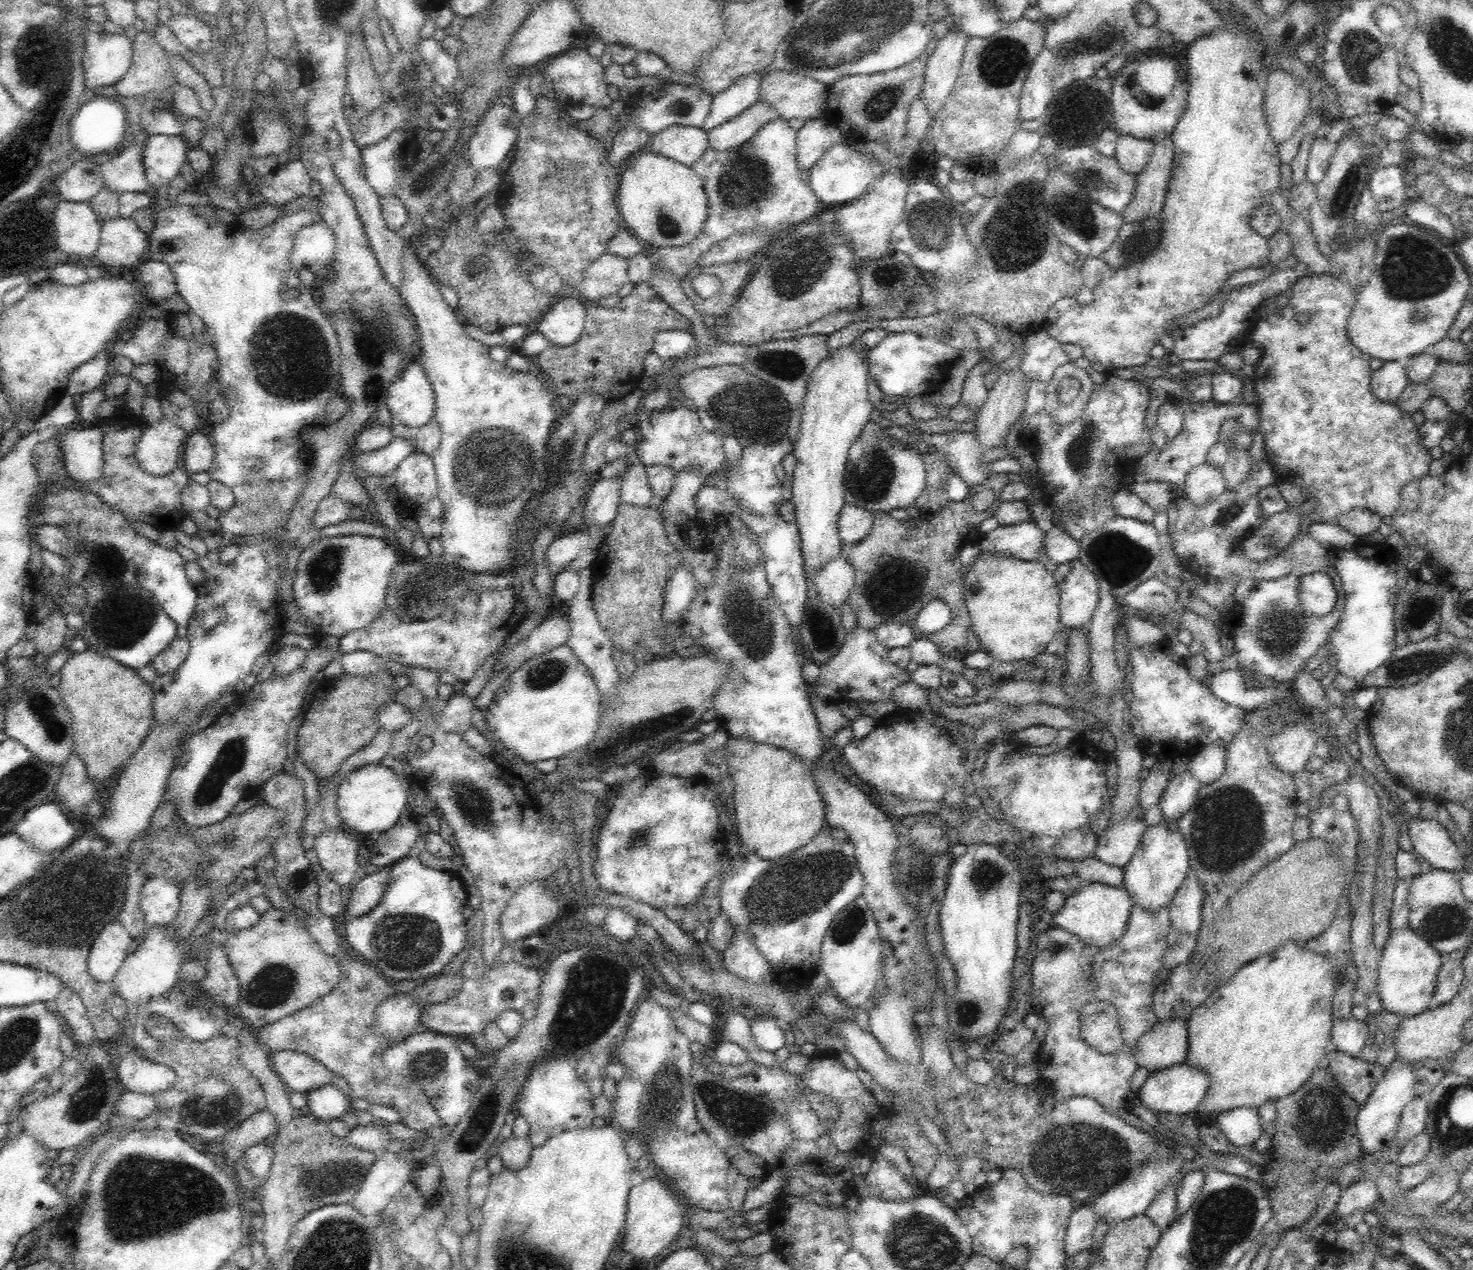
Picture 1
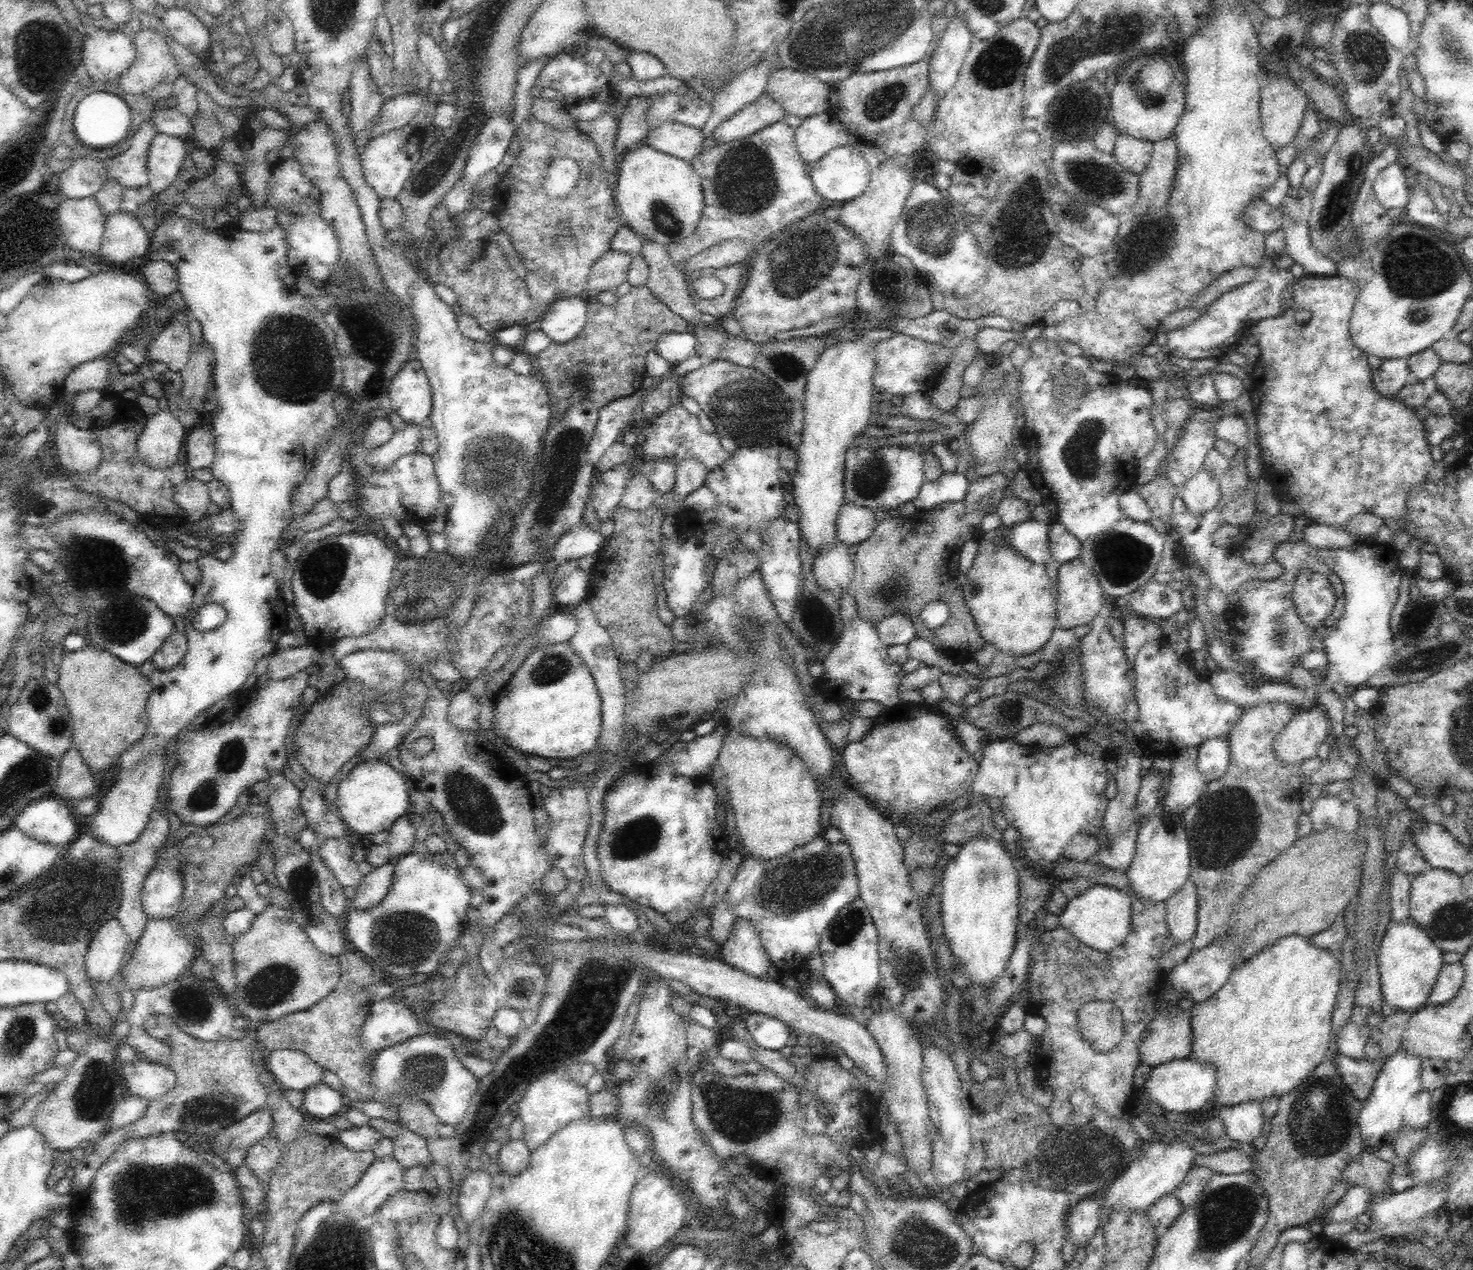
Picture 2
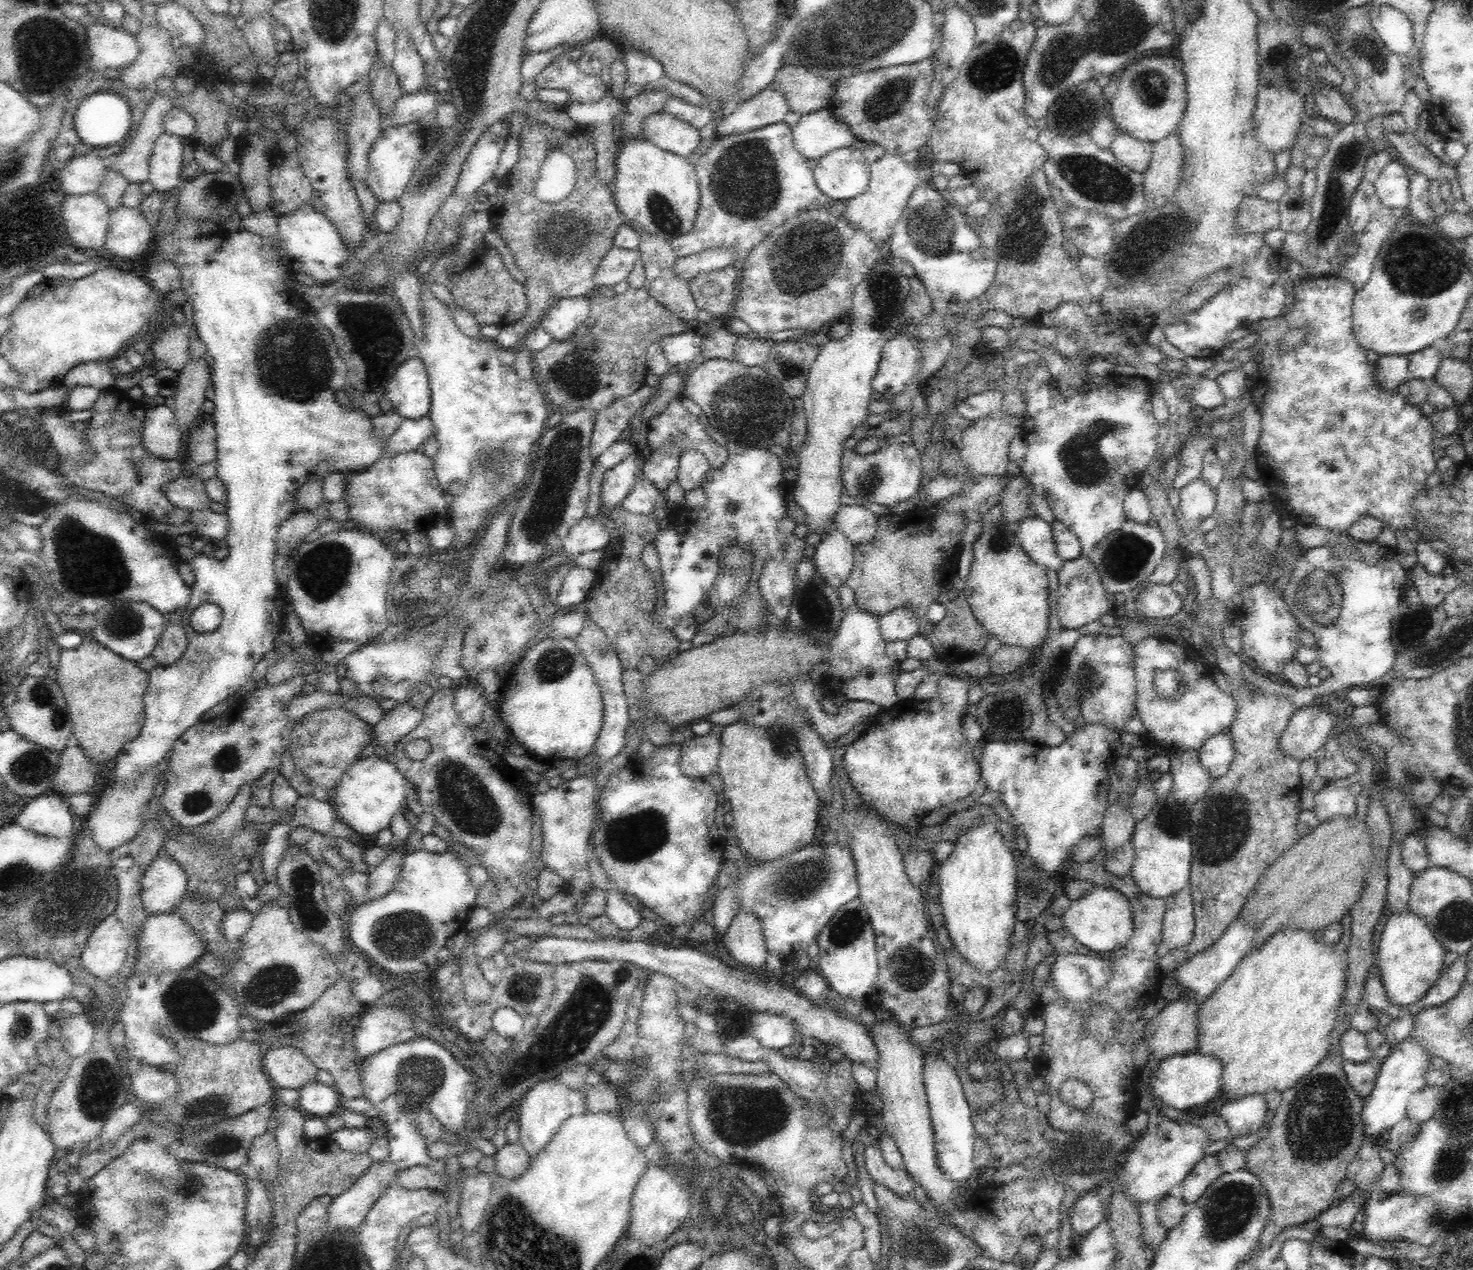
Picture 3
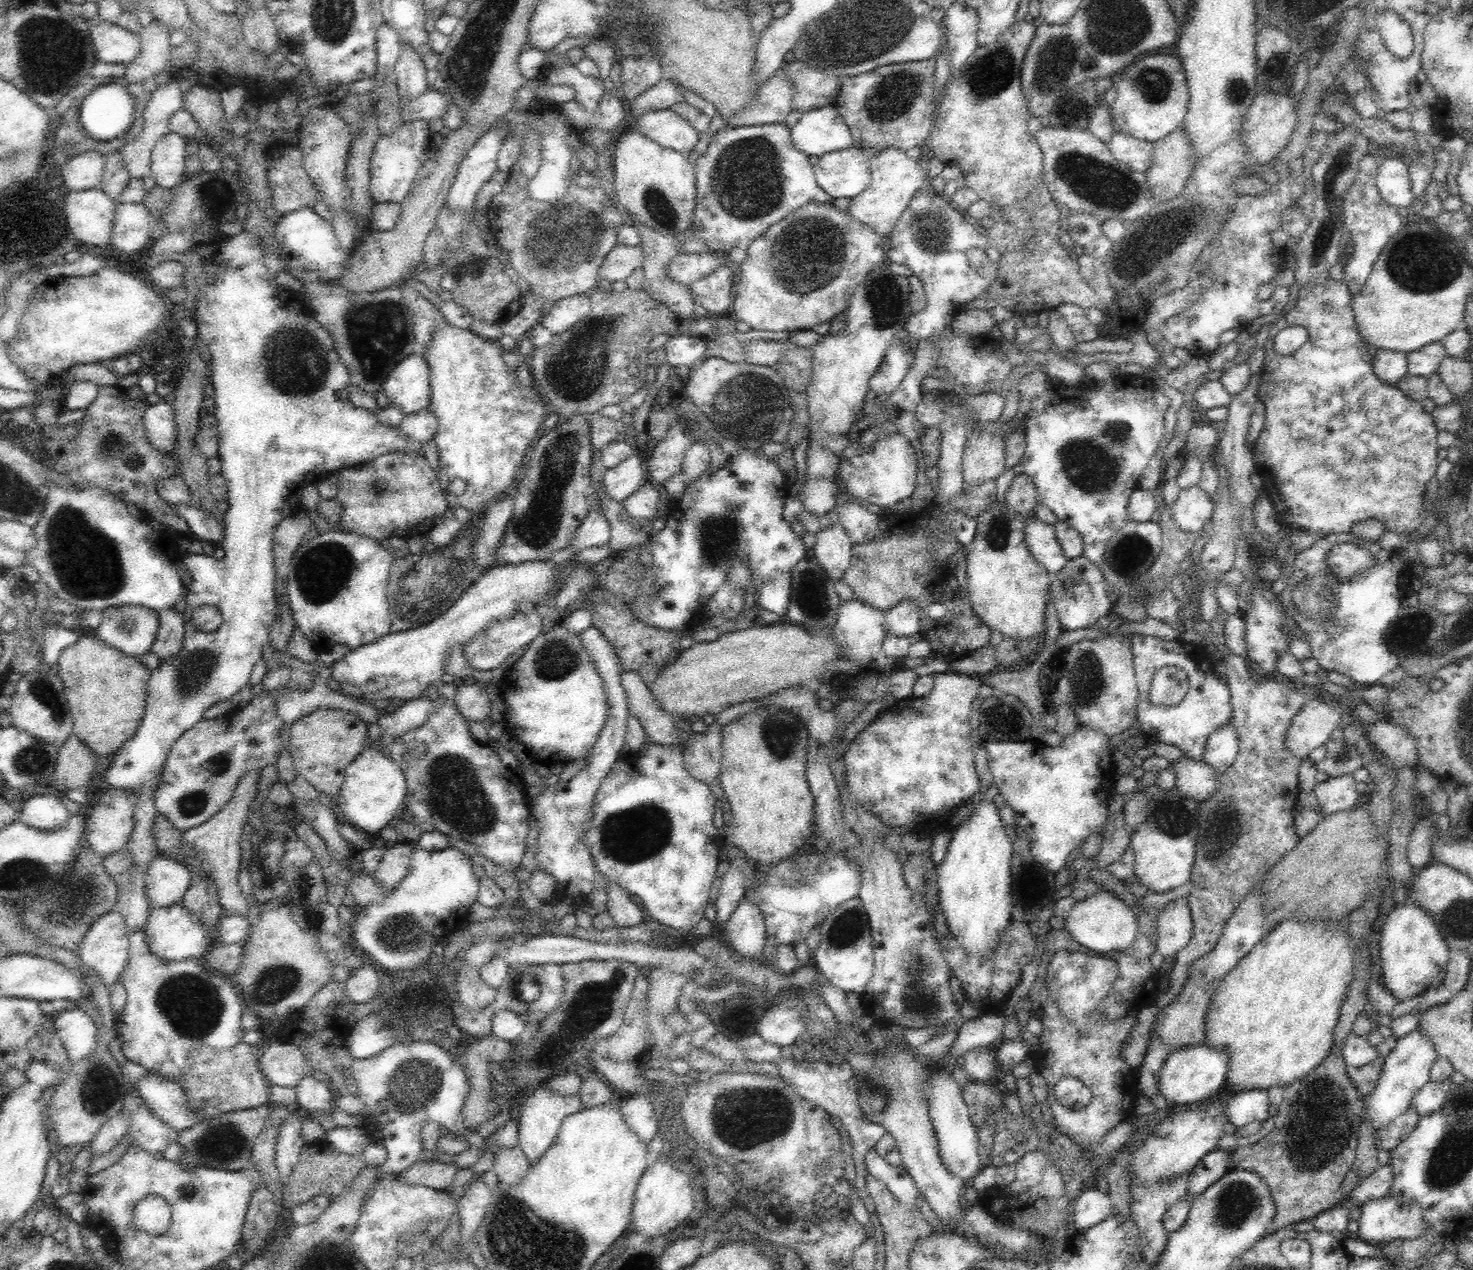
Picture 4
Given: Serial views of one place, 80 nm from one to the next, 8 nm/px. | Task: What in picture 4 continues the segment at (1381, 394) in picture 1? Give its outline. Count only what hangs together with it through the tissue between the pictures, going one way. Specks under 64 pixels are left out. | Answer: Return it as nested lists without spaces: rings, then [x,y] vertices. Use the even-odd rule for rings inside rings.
[[[1378,349],[1372,367],[1382,383],[1396,386],[1408,376],[1407,353]]]

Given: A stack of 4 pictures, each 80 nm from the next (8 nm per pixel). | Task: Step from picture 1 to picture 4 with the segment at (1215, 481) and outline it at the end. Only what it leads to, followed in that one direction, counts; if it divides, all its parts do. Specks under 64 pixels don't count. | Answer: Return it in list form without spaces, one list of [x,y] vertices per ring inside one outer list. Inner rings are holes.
[[[1196,483],[1181,489],[1178,498],[1168,507],[1172,521],[1181,530],[1198,535],[1211,520],[1215,505],[1212,496]]]

